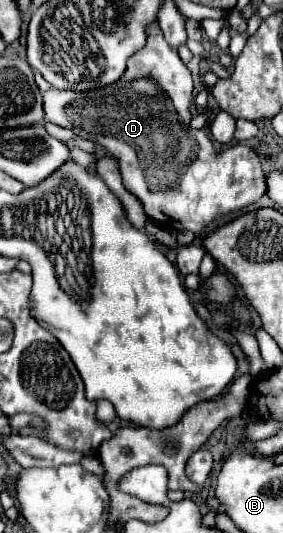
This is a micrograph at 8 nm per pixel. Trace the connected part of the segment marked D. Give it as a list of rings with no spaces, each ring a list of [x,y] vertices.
[[[157,20],[149,24],[145,32],[149,32],[145,46],[129,58],[127,70],[117,82],[89,92],[65,92],[57,88],[47,90],[43,94],[45,118],[107,148],[107,152],[119,160],[125,188],[141,200],[147,216],[161,228],[205,234],[215,220],[257,202],[265,192],[265,174],[259,156],[249,146],[237,144],[217,152],[203,130],[189,128],[189,104],[193,98],[191,72],[181,62],[177,50],[165,42]]]

